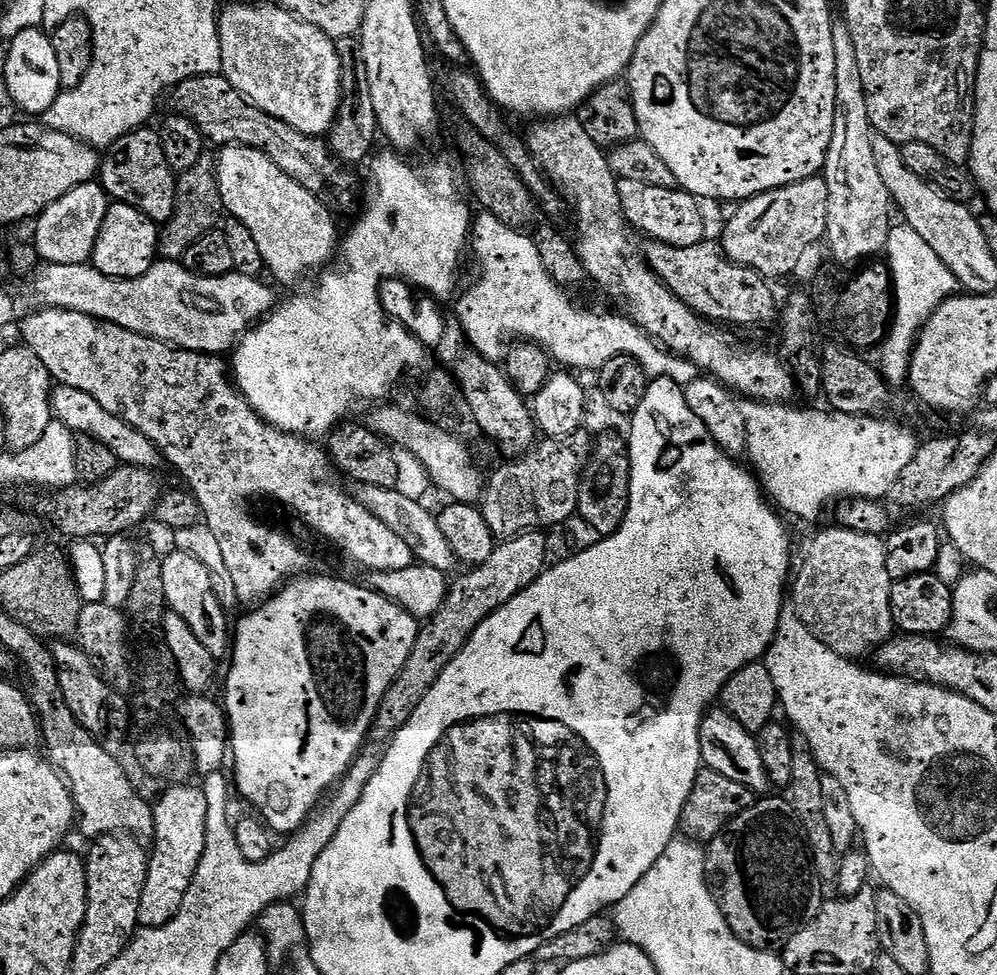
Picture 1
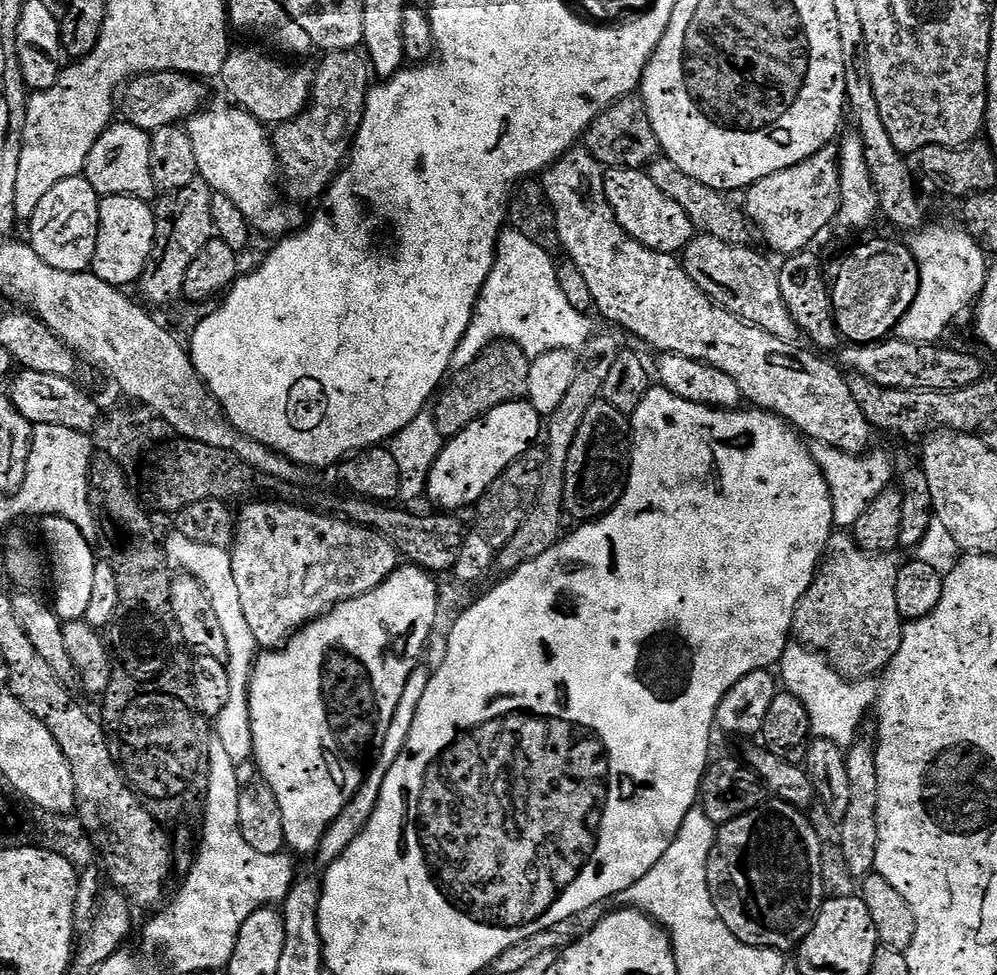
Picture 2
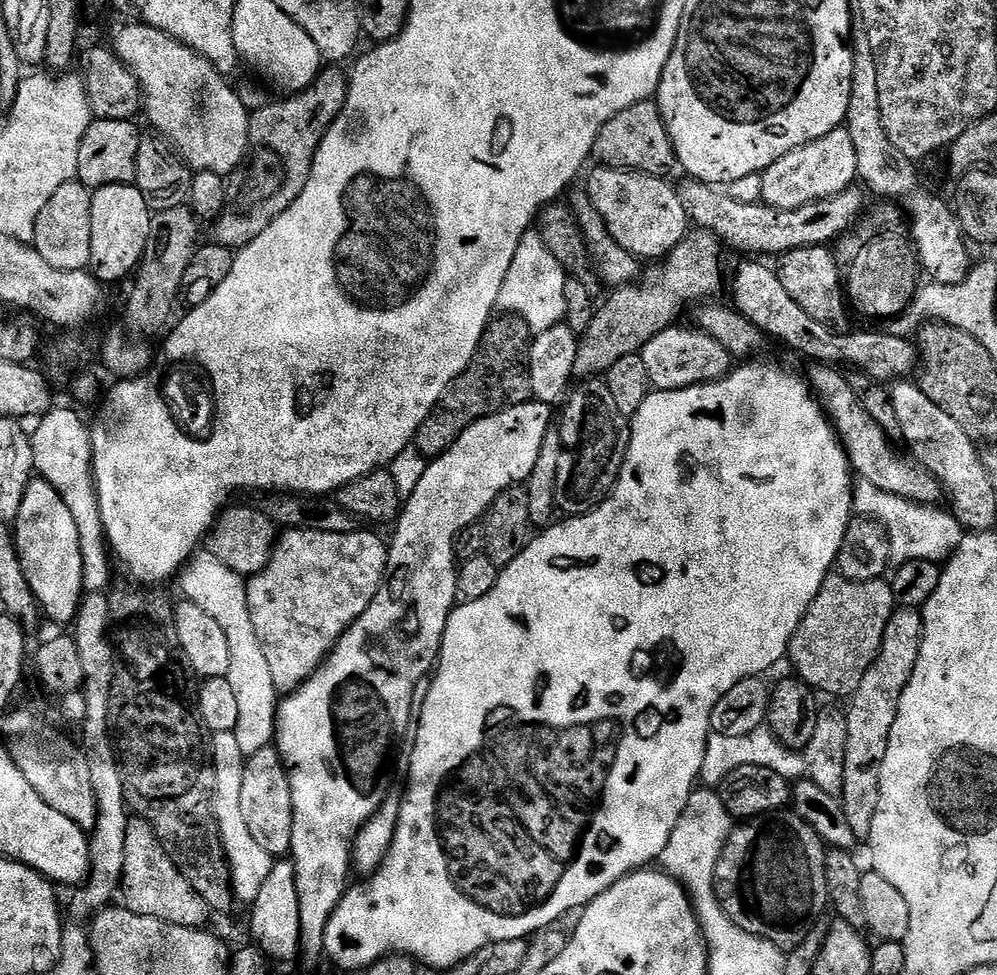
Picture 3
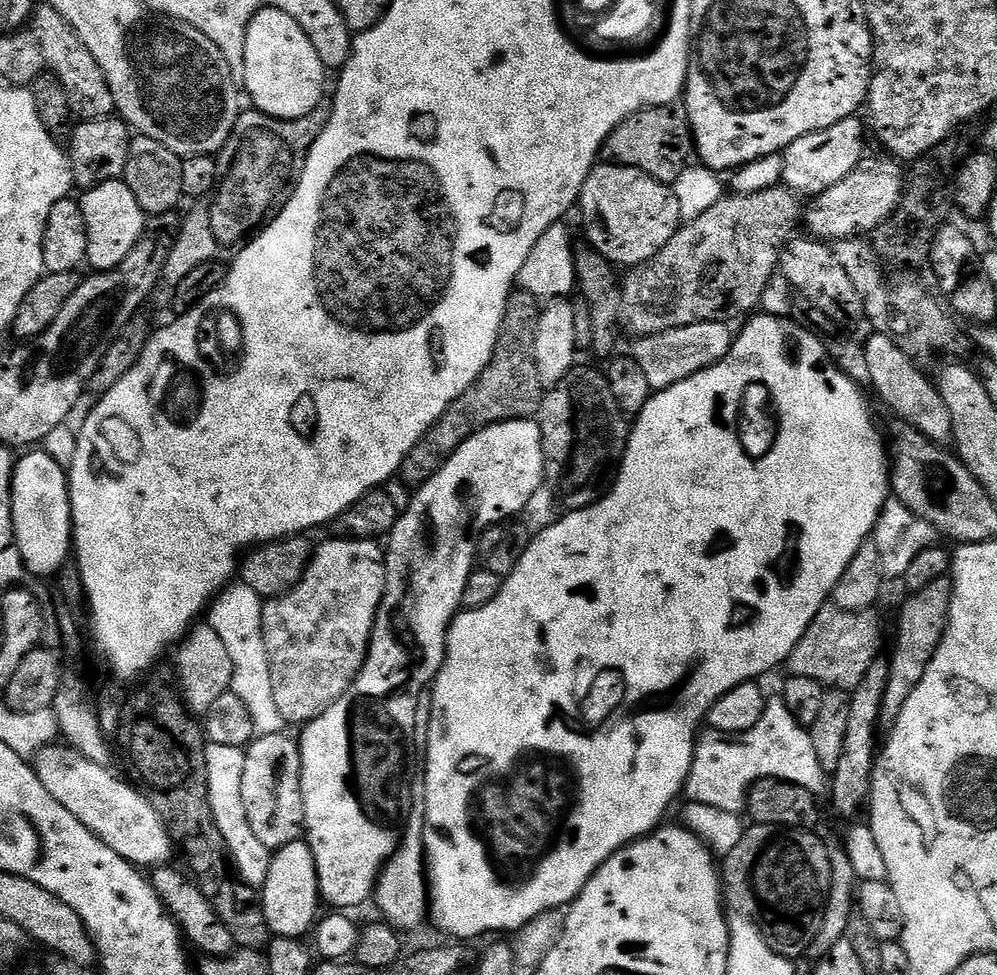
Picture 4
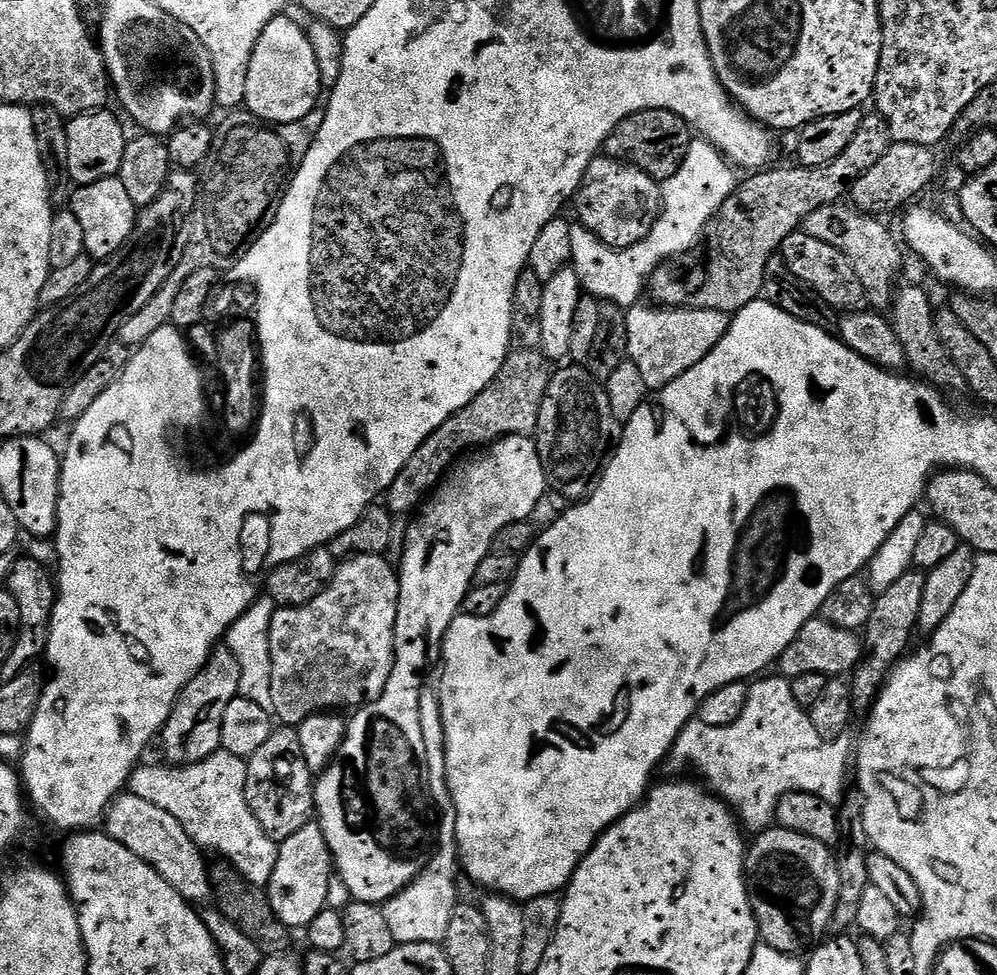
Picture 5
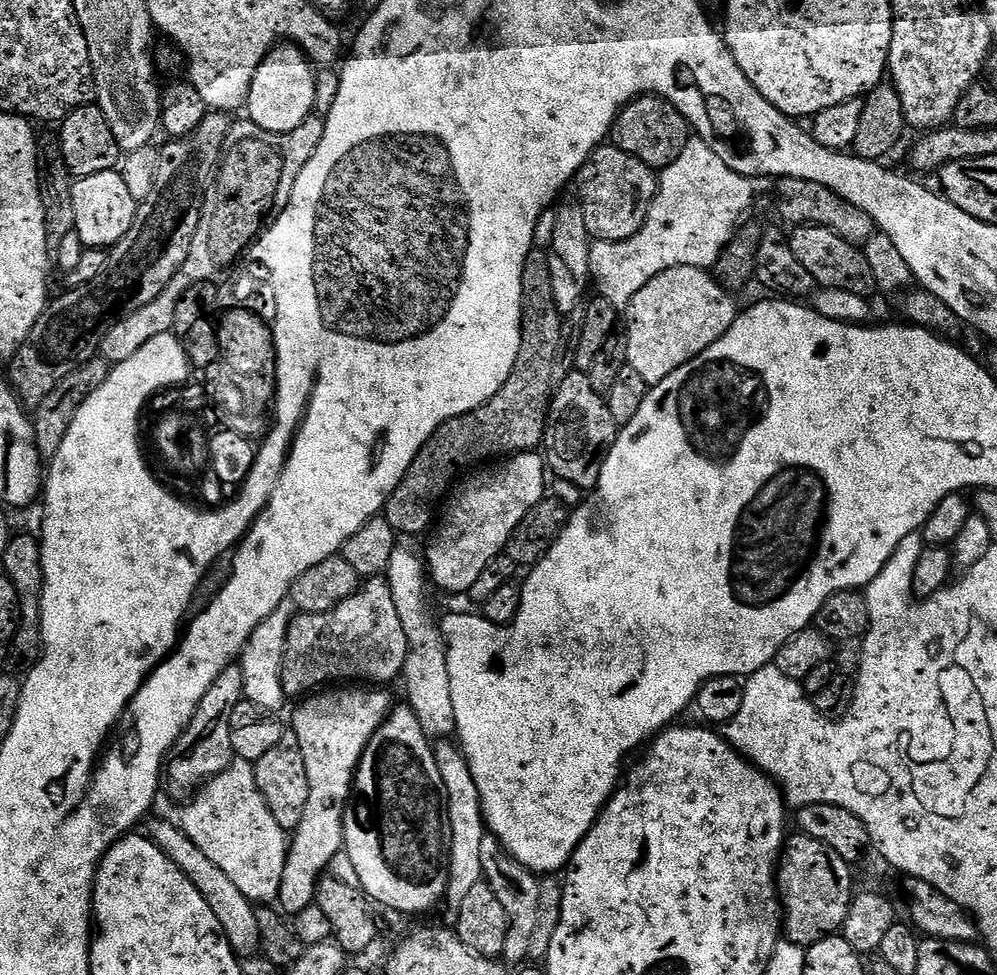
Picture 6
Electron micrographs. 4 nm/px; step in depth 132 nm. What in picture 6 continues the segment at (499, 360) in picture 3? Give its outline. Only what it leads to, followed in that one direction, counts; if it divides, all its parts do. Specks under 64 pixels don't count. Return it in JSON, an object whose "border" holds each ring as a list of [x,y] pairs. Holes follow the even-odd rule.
{"border":[[[534,250],[526,258],[522,270],[522,302],[524,313],[520,316],[518,358],[502,390],[498,390],[498,394],[494,394],[494,398],[490,398],[482,406],[450,418],[442,426],[438,426],[438,430],[434,430],[434,434],[420,447],[402,482],[398,482],[392,497],[388,499],[382,514],[399,535],[420,534],[424,530],[426,532],[442,501],[449,495],[454,481],[465,470],[493,458],[530,452],[543,445],[548,405],[552,402],[554,391],[554,362],[565,343],[564,324],[560,321],[563,320],[562,313],[554,302],[554,286],[550,282],[547,251]]]}

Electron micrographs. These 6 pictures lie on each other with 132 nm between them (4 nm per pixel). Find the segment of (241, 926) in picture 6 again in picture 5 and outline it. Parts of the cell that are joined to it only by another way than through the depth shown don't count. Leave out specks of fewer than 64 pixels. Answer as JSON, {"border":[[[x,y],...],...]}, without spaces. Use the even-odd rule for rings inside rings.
{"border":[[[125,791],[116,797],[106,809],[106,831],[109,836],[113,836],[130,854],[138,854],[142,862],[154,866],[182,898],[186,898],[193,906],[200,906],[203,900],[211,901],[214,896],[214,881],[210,875],[210,864],[205,853],[178,826],[178,818],[166,814],[166,810],[161,810],[158,806],[145,802],[143,798],[138,798],[133,792]]]}

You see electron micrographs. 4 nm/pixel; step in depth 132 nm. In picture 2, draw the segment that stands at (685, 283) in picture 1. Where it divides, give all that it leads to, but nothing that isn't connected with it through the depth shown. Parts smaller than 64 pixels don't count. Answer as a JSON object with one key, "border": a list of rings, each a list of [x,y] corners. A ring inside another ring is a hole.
{"border":[[[696,234],[683,250],[682,263],[686,274],[690,274],[690,282],[694,282],[702,294],[709,296],[730,314],[791,344],[801,339],[800,327],[794,318],[790,318],[786,302],[782,302],[779,271],[774,264],[772,268],[766,257],[759,256],[752,246],[731,244],[722,238]]]}

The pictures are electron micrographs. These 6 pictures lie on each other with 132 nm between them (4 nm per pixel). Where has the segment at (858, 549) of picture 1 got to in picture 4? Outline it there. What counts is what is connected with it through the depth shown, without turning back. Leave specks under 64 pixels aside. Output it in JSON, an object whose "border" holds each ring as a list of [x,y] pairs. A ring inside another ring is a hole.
{"border":[[[825,606],[812,619],[806,634],[798,638],[798,646],[788,656],[787,671],[793,676],[812,678],[825,689],[837,688],[851,693],[862,682],[866,670],[878,659],[880,620],[875,611],[851,612],[835,606]]]}

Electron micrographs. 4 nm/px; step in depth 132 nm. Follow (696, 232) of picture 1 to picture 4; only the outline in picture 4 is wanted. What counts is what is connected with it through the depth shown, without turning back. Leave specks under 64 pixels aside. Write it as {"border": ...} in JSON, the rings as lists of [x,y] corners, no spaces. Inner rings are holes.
{"border":[[[607,162],[597,163],[586,178],[580,191],[578,212],[584,215],[584,232],[588,235],[587,243],[591,249],[604,256],[612,265],[625,264],[628,270],[639,268],[642,262],[654,258],[654,254],[658,254],[658,250],[662,250],[662,246],[674,238],[682,223],[678,198],[669,185],[650,178],[650,174],[642,174],[642,170]]]}

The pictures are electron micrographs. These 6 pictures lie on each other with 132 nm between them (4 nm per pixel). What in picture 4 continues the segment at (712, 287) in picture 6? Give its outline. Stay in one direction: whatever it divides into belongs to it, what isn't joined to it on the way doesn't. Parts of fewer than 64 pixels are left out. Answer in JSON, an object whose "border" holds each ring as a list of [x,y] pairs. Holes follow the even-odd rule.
{"border":[[[715,320],[694,326],[682,326],[678,330],[666,330],[653,336],[642,336],[635,341],[634,358],[638,366],[642,366],[653,390],[669,388],[726,358],[734,339],[733,329],[728,328],[731,327],[727,323]]]}

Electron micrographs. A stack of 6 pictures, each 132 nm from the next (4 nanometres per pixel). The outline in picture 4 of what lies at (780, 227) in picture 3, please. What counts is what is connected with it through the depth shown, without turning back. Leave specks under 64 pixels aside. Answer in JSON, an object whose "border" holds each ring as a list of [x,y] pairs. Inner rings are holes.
{"border":[[[879,154],[880,156],[865,155],[864,159],[842,178],[842,182],[834,182],[830,190],[819,192],[818,195],[811,197],[807,201],[806,207],[802,212],[803,227],[808,227],[807,235],[821,242],[835,242],[837,240],[848,240],[851,236],[861,238],[875,233],[877,228],[881,228],[887,220],[891,218],[900,206],[900,201],[906,195],[906,183],[904,184],[904,172],[901,161],[888,154]]]}

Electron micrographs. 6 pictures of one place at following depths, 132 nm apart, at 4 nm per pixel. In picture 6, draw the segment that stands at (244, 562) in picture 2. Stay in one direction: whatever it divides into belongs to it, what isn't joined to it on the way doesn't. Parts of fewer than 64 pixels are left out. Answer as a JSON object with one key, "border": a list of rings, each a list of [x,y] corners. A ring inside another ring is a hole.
{"border":[[[369,576],[350,598],[338,602],[333,612],[300,612],[293,618],[284,651],[282,690],[285,697],[304,698],[325,686],[388,686],[384,684],[401,679],[407,654],[406,635],[390,586],[384,576]]]}

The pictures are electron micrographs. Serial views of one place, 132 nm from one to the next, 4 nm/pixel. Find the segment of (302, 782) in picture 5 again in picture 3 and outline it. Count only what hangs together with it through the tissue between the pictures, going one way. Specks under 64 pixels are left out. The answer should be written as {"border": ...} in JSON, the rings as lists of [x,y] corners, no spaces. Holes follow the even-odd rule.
{"border":[[[275,747],[258,750],[258,754],[247,757],[240,783],[240,806],[238,820],[250,830],[250,835],[266,854],[284,858],[291,853],[294,838],[294,814],[292,813],[292,791],[288,768]]]}

